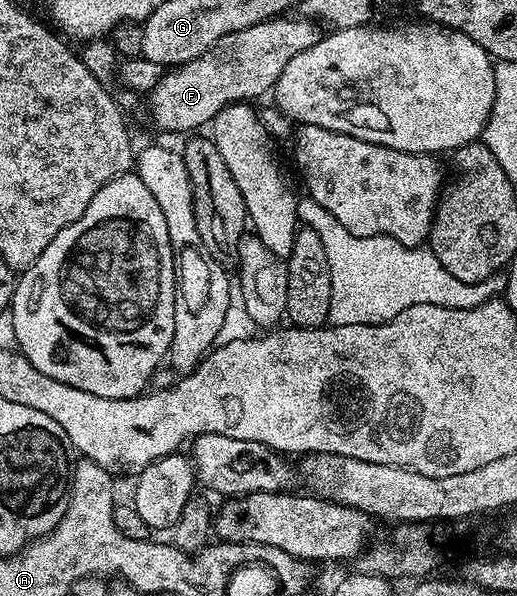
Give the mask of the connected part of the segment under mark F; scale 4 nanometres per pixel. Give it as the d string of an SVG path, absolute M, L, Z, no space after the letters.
M276 17L267 19L264 23L257 25L249 25L249 29L237 29L237 33L229 33L225 37L221 37L214 45L209 47L205 53L201 53L201 57L197 57L188 63L182 63L180 67L168 70L161 77L161 81L157 81L157 85L146 96L147 111L151 114L151 123L159 131L191 131L187 133L195 133L198 127L206 128L208 124L214 120L217 113L221 113L223 109L230 103L242 103L244 101L255 101L258 95L263 95L274 88L275 82L281 77L281 73L285 69L285 65L289 65L289 61L293 61L293 57L297 57L297 53L305 53L305 49L313 49L313 45L317 45L317 41L323 38L325 31L316 20L306 17L296 17L297 19L287 19L291 17Z

